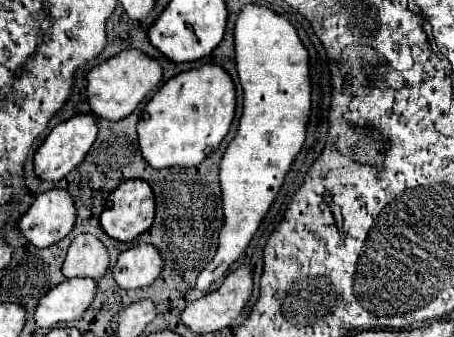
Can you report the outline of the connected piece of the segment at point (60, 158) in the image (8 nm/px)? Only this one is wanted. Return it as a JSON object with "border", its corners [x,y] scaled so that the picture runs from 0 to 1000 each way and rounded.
{"border":[[[167,338],[154,356],[128,368],[106,409],[97,415],[97,427],[84,439],[79,463],[75,463],[75,499],[79,516],[93,534],[110,534],[110,540],[128,540],[137,534],[150,510],[159,510],[176,481],[185,481],[185,463],[194,457],[194,445],[203,439],[203,421],[211,415],[216,398],[216,368],[207,338]]]}

